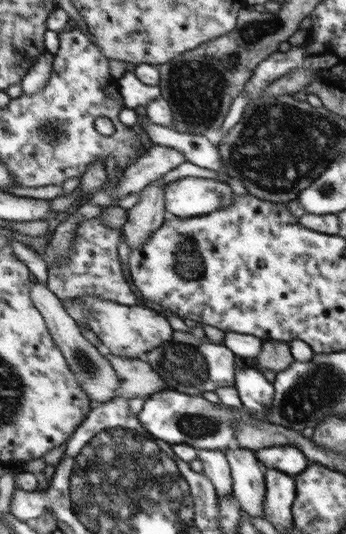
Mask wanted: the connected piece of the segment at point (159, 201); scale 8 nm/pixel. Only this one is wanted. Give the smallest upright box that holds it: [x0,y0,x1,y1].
[122,178,168,250]

